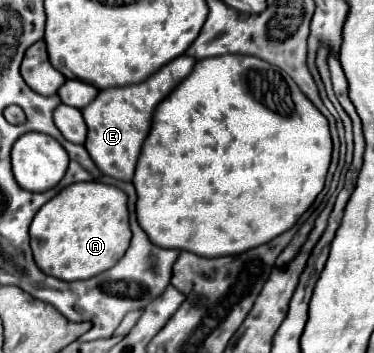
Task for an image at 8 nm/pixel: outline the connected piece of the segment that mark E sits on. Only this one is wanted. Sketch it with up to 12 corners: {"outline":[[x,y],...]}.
{"outline":[[181,55],[141,83],[101,89],[81,111],[85,149],[133,179],[155,107],[191,73]]}

